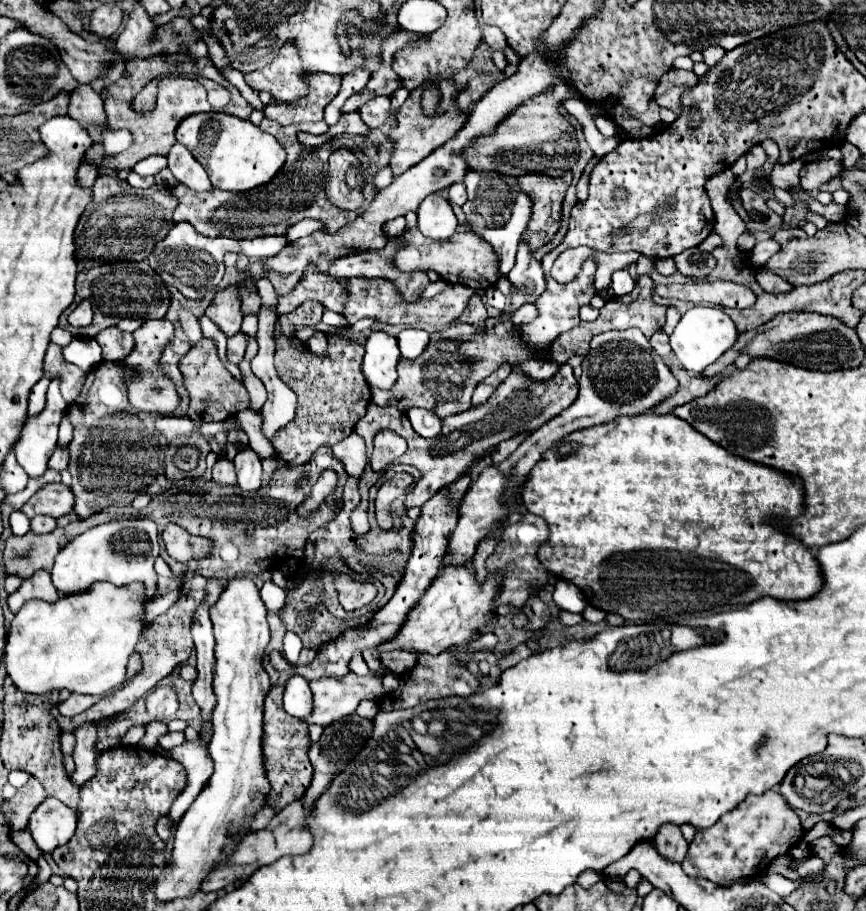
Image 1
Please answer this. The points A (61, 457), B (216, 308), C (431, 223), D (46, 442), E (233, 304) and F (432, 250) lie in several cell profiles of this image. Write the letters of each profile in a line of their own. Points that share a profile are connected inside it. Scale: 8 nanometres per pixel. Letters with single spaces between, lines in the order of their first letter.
A
B E
C
D
F

